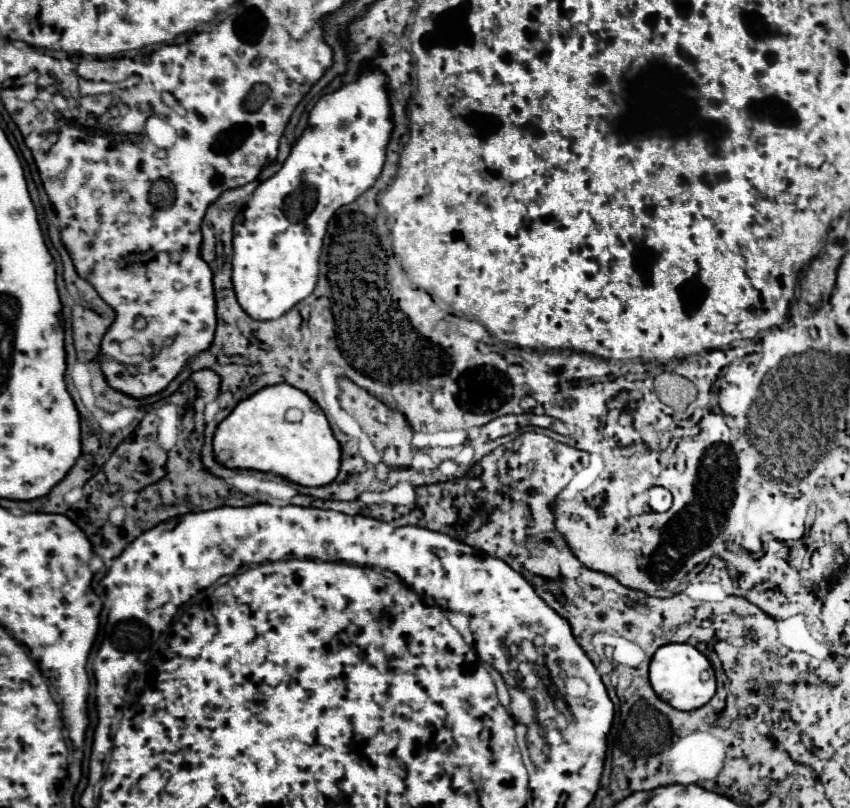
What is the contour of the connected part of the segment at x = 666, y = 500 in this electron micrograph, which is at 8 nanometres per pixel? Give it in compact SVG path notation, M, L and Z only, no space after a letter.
M660 486L650 488L650 490L648 490L648 504L650 504L652 510L664 512L664 510L668 510L670 504L672 504L672 494L670 494L666 488L660 488Z

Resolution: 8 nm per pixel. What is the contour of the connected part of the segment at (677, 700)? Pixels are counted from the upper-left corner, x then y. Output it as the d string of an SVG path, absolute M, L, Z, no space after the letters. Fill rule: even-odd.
M690 644L660 646L650 662L650 684L654 692L676 710L696 710L710 702L716 692L716 678L708 658Z

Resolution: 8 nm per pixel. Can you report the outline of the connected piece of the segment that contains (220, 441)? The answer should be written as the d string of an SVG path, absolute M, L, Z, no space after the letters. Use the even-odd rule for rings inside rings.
M274 384L270 388L258 390L254 396L244 398L238 402L238 406L220 422L214 434L214 454L216 460L226 468L248 468L248 470L260 470L260 472L274 472L290 482L296 482L300 486L326 486L332 484L340 472L342 462L342 448L338 440L332 434L332 428L322 412L322 408L310 400L304 392L298 392L298 388L290 388L290 384ZM288 408L300 408L304 412L304 418L300 422L286 422L284 414Z

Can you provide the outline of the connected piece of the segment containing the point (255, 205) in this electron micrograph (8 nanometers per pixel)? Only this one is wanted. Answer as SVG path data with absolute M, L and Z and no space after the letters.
M364 66L360 76L350 82L350 84L344 84L342 88L338 88L336 92L324 96L318 100L318 104L314 106L314 110L310 112L310 118L308 118L308 126L304 130L304 134L300 136L300 140L292 146L292 152L290 156L286 158L282 170L278 174L274 174L270 180L262 182L252 200L246 204L244 212L240 214L240 218L236 220L236 226L233 227L233 256L232 256L232 282L234 282L234 292L238 296L238 302L242 306L242 310L252 316L254 320L274 320L274 318L280 318L284 312L288 312L294 304L298 304L300 300L308 298L316 286L316 280L318 280L318 258L320 258L320 252L322 252L322 238L326 234L326 226L330 222L330 218L334 216L334 212L340 208L340 206L346 206L346 204L352 204L360 194L364 194L368 188L374 186L376 178L380 176L382 172L382 166L384 166L384 160L386 160L386 146L390 142L390 132L394 130L394 124L390 124L390 100L386 96L386 74L376 68L376 66Z

